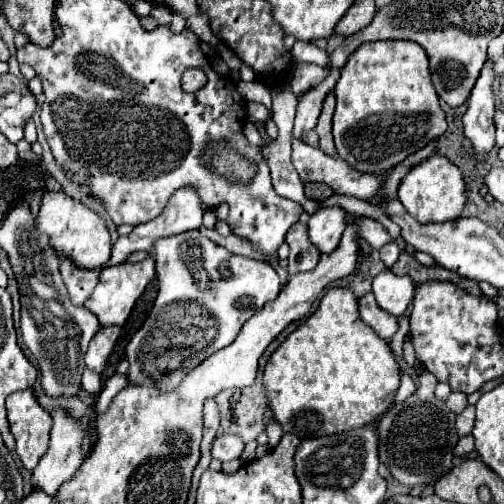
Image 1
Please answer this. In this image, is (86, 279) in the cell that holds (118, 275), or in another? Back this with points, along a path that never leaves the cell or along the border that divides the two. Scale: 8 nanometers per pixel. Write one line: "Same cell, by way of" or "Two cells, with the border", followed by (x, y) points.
Two cells, with the border (85, 305), (85, 302), (91, 297), (91, 294), (93, 293), (95, 286), (97, 286), (98, 284), (100, 271)

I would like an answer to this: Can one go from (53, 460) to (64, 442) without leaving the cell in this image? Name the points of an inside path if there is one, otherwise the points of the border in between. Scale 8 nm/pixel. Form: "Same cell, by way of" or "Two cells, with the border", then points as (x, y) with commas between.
Same cell, by way of (60, 451)

